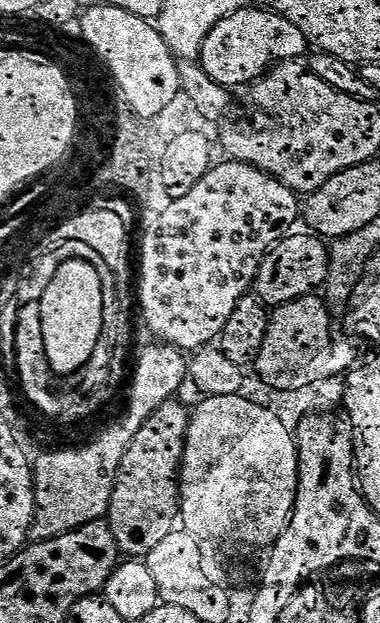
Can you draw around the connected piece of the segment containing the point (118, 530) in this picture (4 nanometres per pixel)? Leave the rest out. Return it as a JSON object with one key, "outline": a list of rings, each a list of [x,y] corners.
{"outline":[[[179,401],[164,402],[138,428],[134,440],[129,444],[120,465],[120,473],[116,475],[116,487],[112,493],[112,499],[108,505],[106,521],[112,530],[121,555],[124,556],[147,556],[157,546],[178,522],[180,513],[180,488],[178,479],[180,477],[180,464],[184,457],[184,441],[188,431],[188,419],[190,417],[189,407],[179,406]]]}

